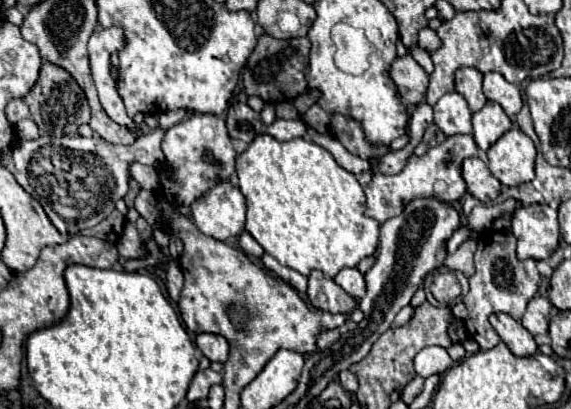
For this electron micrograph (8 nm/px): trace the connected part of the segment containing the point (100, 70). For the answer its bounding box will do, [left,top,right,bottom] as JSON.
[89,28,135,132]

